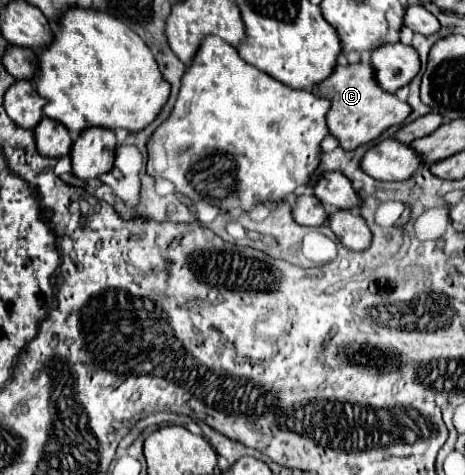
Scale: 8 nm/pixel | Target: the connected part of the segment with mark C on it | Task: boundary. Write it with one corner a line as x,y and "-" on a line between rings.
351,63
347,67
337,65
333,73
329,75
329,79
313,85
311,91
313,95
319,95
319,97
327,95
327,99
331,101
331,109
327,113
327,127
329,127
329,133
347,151
373,141
391,125
401,125
411,113
411,107
407,103
399,101
391,93
385,93
377,85
369,63

